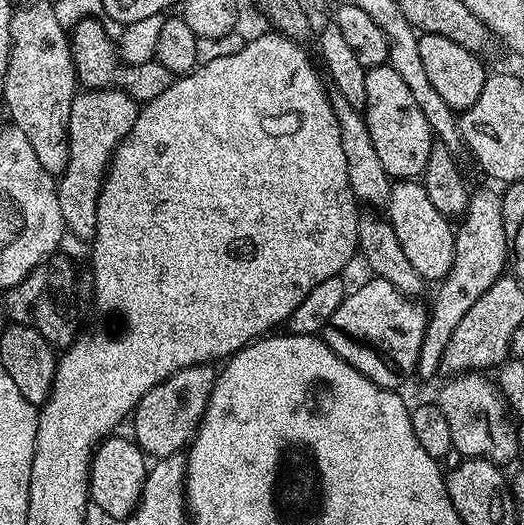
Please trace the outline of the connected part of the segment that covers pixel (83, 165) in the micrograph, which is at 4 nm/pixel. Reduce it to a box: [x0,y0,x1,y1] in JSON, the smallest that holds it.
[57,89,140,241]

